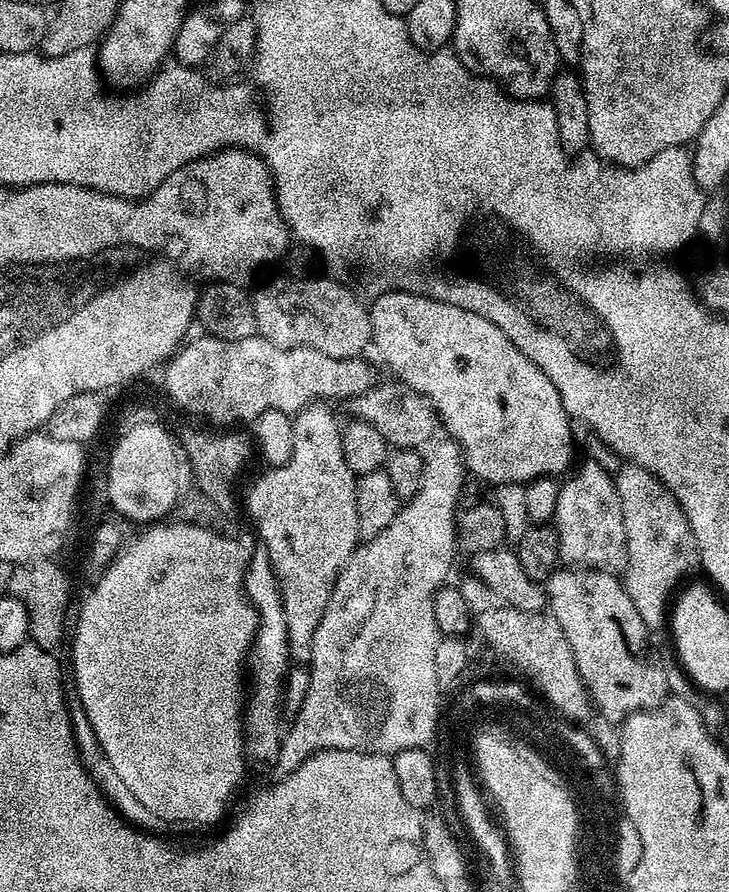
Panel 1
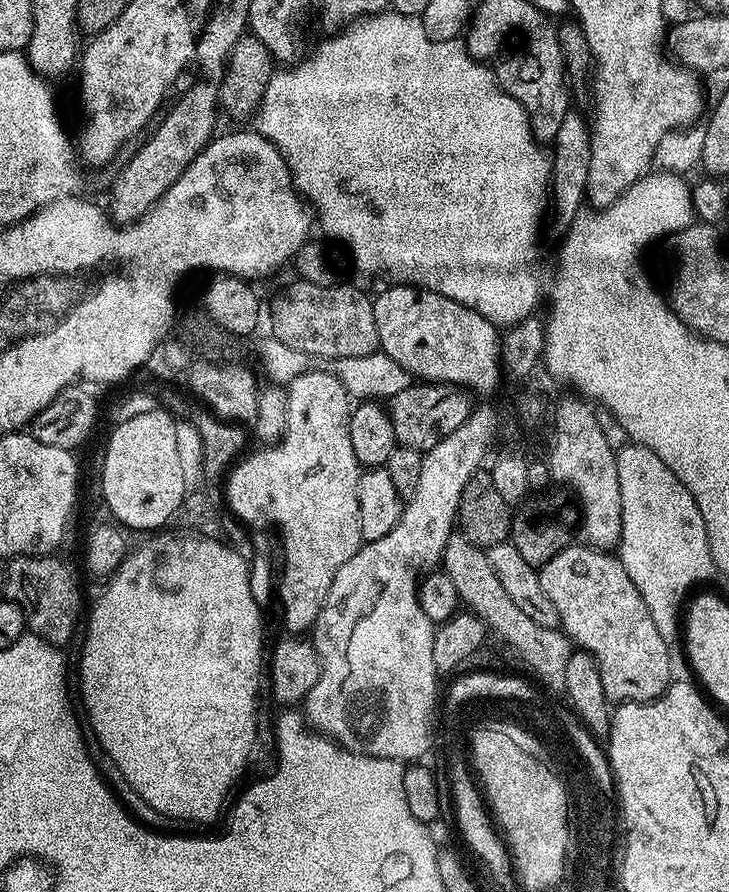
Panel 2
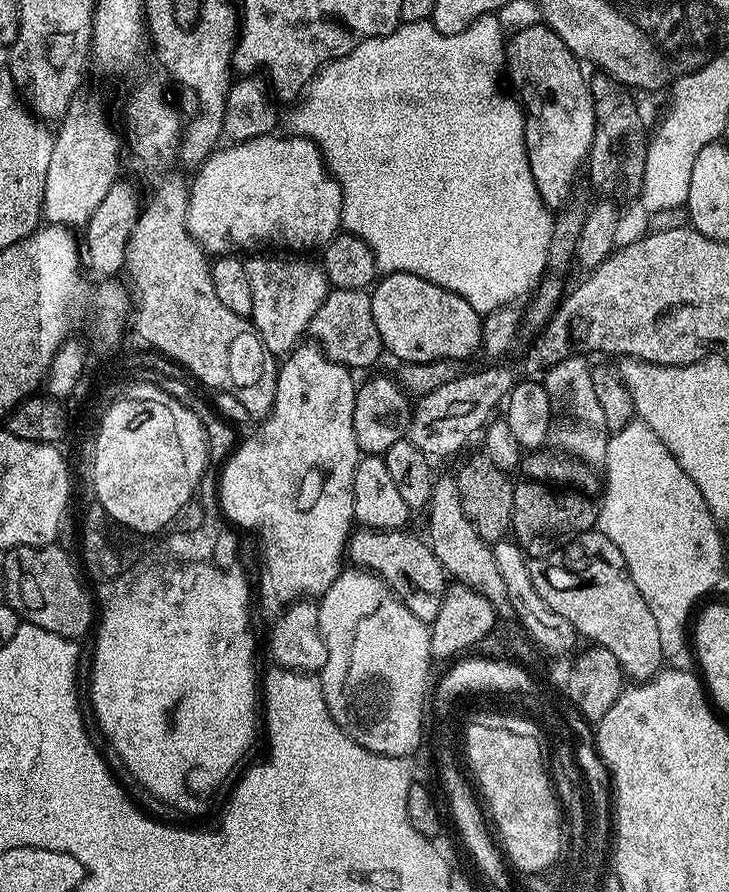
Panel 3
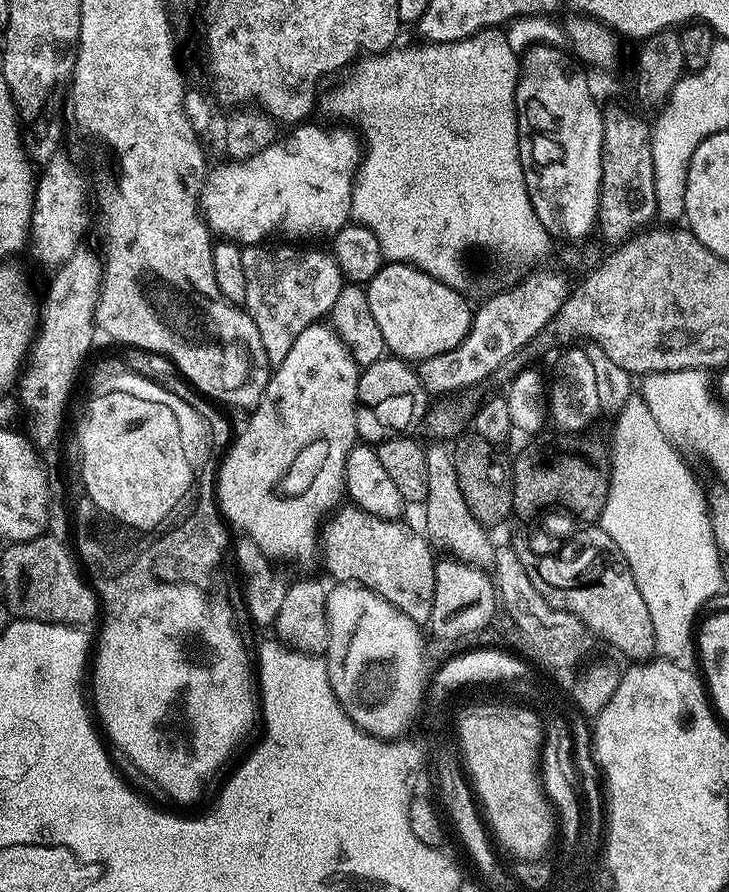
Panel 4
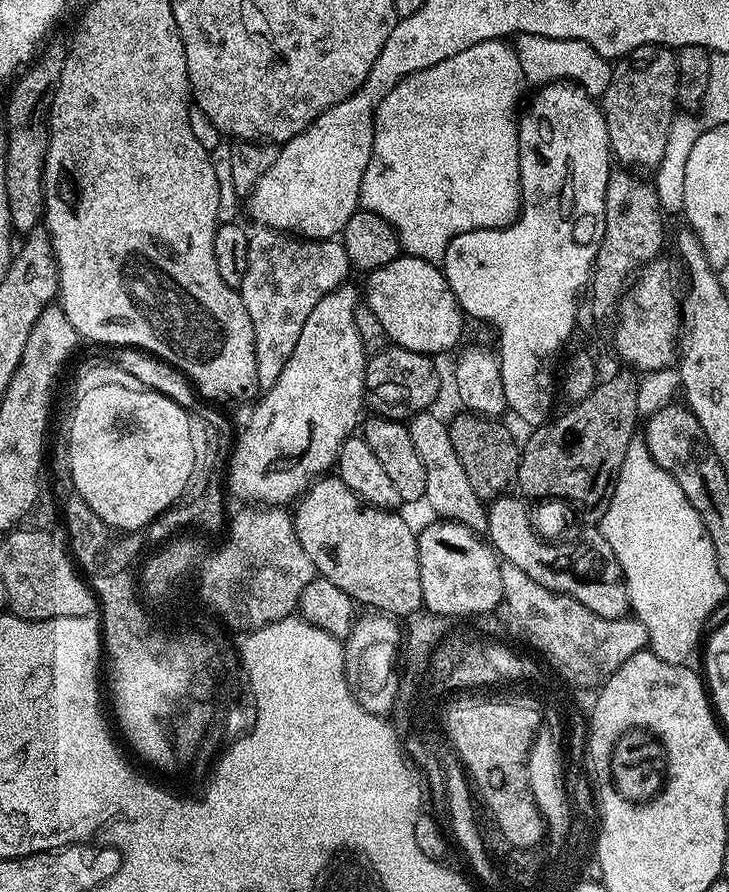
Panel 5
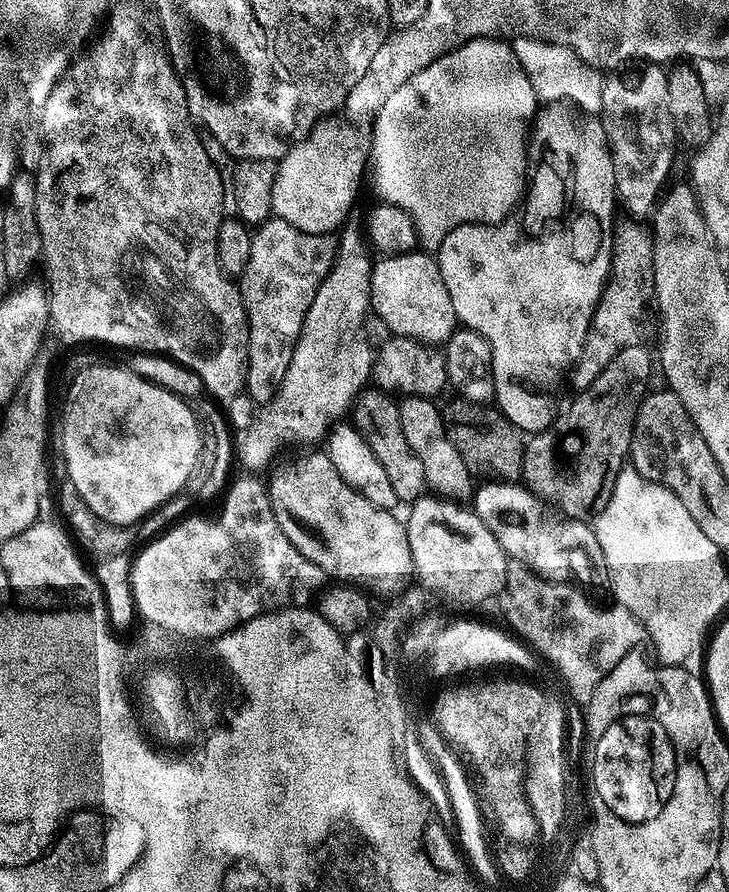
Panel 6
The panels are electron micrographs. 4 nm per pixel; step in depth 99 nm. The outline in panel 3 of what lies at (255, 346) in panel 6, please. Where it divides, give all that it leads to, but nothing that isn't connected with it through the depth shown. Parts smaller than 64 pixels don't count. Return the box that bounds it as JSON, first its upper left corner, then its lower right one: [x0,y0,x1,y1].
[244,254,330,358]

